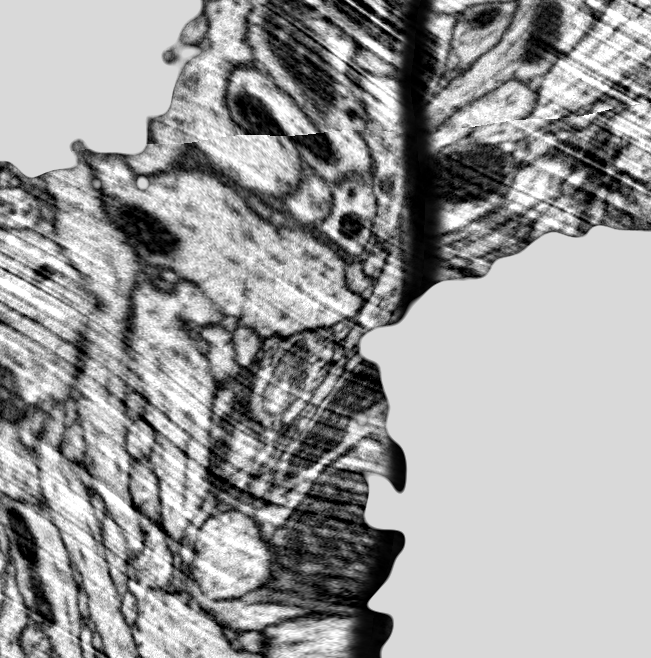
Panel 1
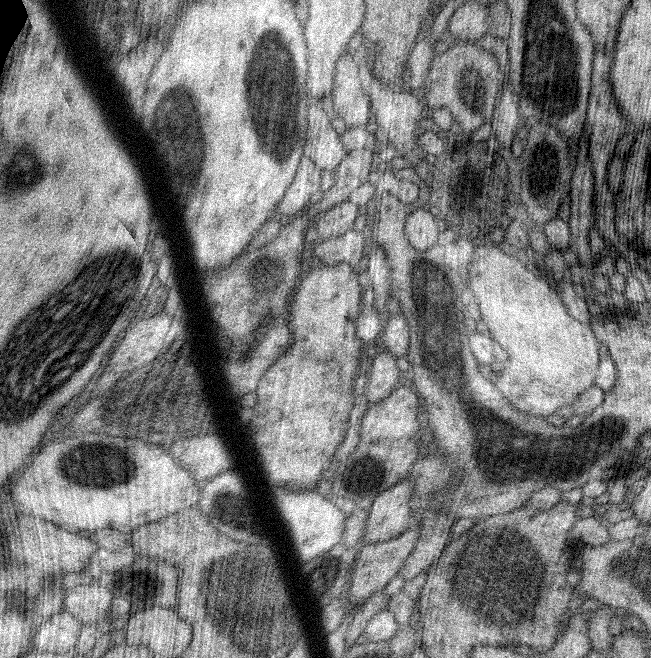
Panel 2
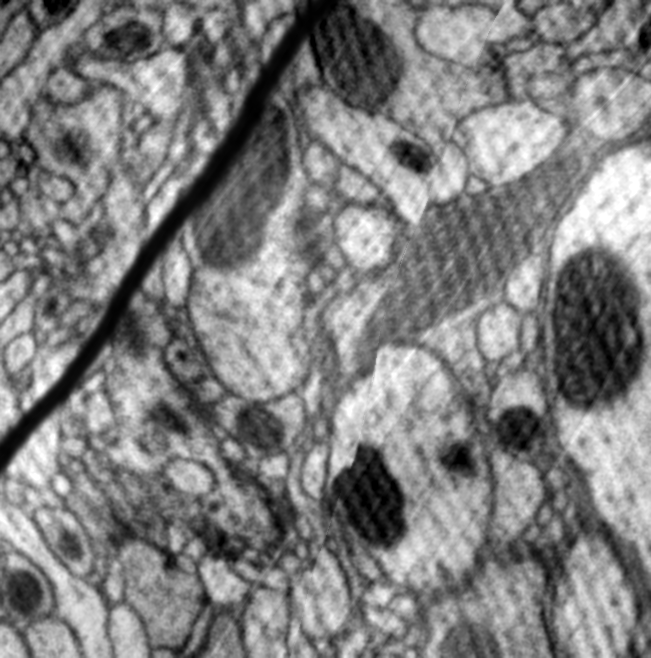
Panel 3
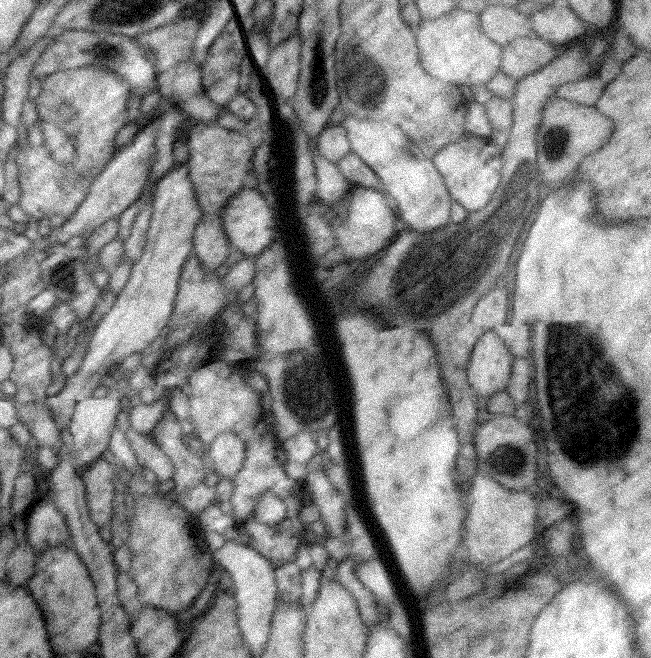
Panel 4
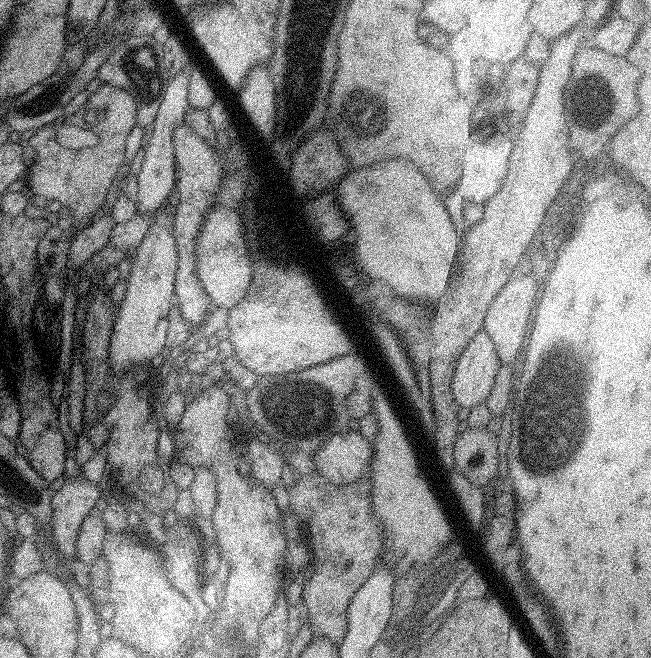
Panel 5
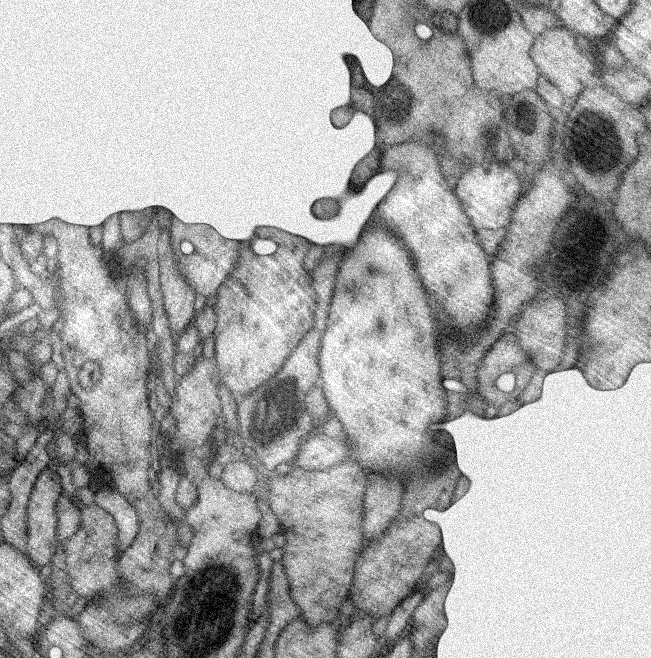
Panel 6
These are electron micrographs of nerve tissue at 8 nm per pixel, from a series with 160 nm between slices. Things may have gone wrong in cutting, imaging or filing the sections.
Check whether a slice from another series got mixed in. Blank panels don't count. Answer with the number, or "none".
1

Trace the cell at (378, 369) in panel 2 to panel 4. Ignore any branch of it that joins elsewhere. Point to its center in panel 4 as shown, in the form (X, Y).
(247, 218)

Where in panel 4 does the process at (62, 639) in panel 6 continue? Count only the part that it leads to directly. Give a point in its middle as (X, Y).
(157, 635)

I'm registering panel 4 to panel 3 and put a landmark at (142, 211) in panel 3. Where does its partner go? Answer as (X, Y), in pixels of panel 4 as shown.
(163, 159)

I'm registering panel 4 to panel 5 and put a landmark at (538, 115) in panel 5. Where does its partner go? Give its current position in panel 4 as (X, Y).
(508, 151)

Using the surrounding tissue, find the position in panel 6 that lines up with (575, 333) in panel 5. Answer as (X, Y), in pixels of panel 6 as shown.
(620, 336)

